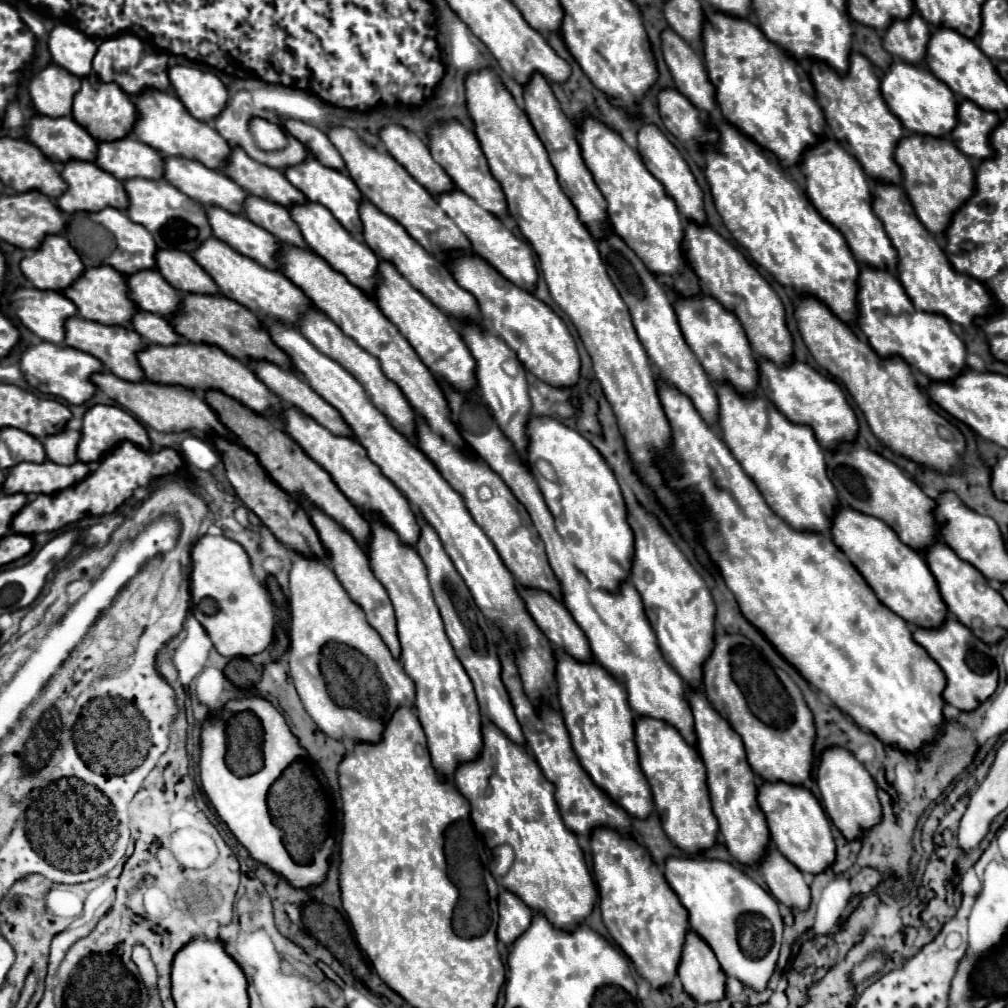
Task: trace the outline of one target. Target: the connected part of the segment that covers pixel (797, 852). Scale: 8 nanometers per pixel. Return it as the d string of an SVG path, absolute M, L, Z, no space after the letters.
M761 780L757 788L759 806L767 818L771 832L771 842L777 850L793 862L801 872L819 874L835 860L835 844L831 836L831 826L819 800L805 786L795 786L787 782L767 782Z

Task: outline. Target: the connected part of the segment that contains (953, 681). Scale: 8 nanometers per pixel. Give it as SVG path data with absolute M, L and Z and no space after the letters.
M945 618L939 628L915 628L913 640L921 644L929 656L941 666L947 676L943 700L959 710L973 710L987 700L997 688L997 666L993 664L993 652L989 644L983 644L967 626L959 620Z

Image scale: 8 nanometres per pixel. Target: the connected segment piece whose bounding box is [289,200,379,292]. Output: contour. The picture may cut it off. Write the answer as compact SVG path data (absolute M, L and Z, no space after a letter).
M307 200L307 202L301 202L301 204L293 204L289 208L289 214L291 214L293 222L297 222L307 246L315 254L319 254L323 260L327 260L333 270L341 272L351 284L359 286L363 292L373 290L379 258L365 242L355 240L345 228L341 228L341 224L333 218L333 214L329 214L329 210L325 210L325 206L321 206L317 202Z

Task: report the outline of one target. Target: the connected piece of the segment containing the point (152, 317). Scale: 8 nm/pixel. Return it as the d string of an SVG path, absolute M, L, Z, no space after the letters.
M137 310L131 318L131 326L145 342L165 342L165 346L169 346L169 342L179 342L179 334L173 334L169 322L159 314Z

